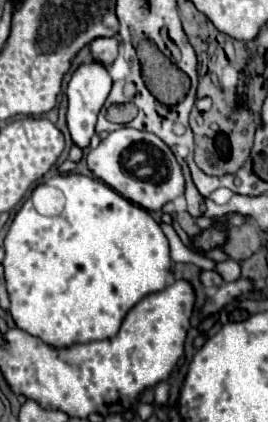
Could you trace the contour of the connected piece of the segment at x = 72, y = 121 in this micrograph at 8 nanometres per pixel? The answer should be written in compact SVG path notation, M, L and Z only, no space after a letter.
M85 62L81 64L71 80L69 80L69 86L67 86L67 100L69 100L69 108L67 108L67 126L69 126L69 132L71 132L71 138L73 142L79 146L79 148L87 148L89 146L89 140L91 136L95 134L95 120L97 120L97 114L101 110L101 106L105 104L107 96L109 96L109 90L113 86L113 80L109 76L109 68L107 66L101 66L101 62Z

